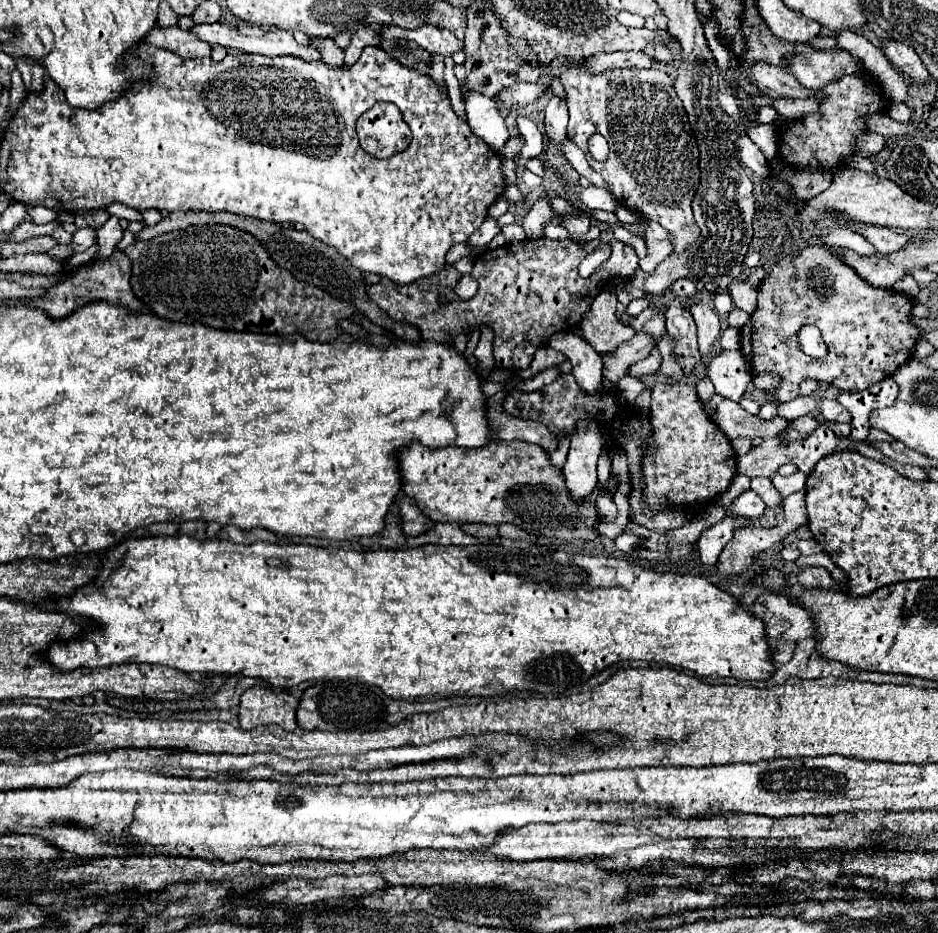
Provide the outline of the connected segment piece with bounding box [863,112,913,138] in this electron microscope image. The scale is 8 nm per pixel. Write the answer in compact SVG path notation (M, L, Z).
M875 112L875 114L869 114L863 118L865 122L865 128L871 130L871 132L877 132L881 136L901 136L901 134L909 134L913 132L913 126L911 124L899 124L895 120L891 120L887 114L881 114L881 112Z

